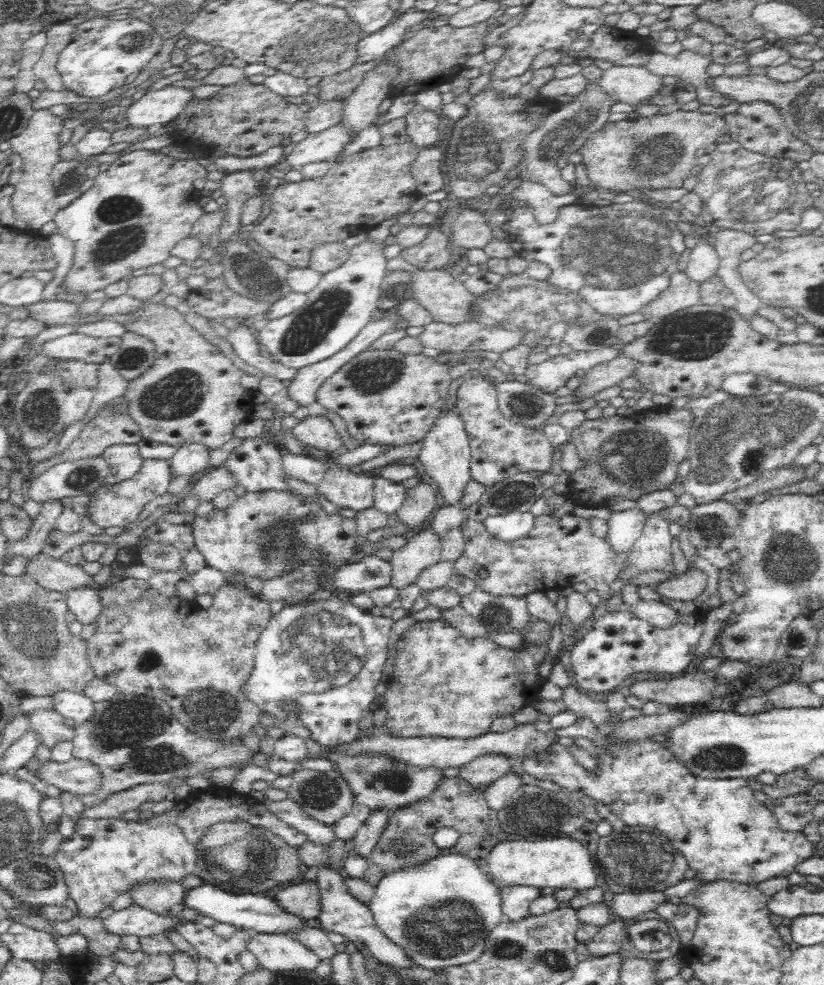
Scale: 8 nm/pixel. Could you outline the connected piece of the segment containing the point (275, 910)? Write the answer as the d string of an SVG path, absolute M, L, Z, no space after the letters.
M203 882L200 886L185 892L184 904L198 914L214 918L216 922L226 922L237 929L251 929L256 933L290 935L291 932L298 932L305 926L305 919L293 917L290 913L284 912L270 894L230 894L228 891Z

